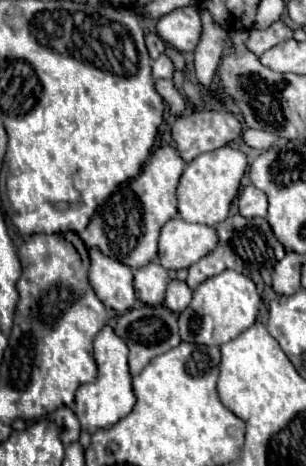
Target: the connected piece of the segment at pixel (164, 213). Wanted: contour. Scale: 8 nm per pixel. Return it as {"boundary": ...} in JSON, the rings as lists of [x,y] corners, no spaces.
{"boundary":[[[160,145],[144,163],[140,175],[118,187],[108,201],[96,211],[80,239],[88,247],[98,247],[108,257],[136,269],[148,265],[158,253],[160,227],[176,215],[176,185],[184,171],[184,159],[172,145]]]}

